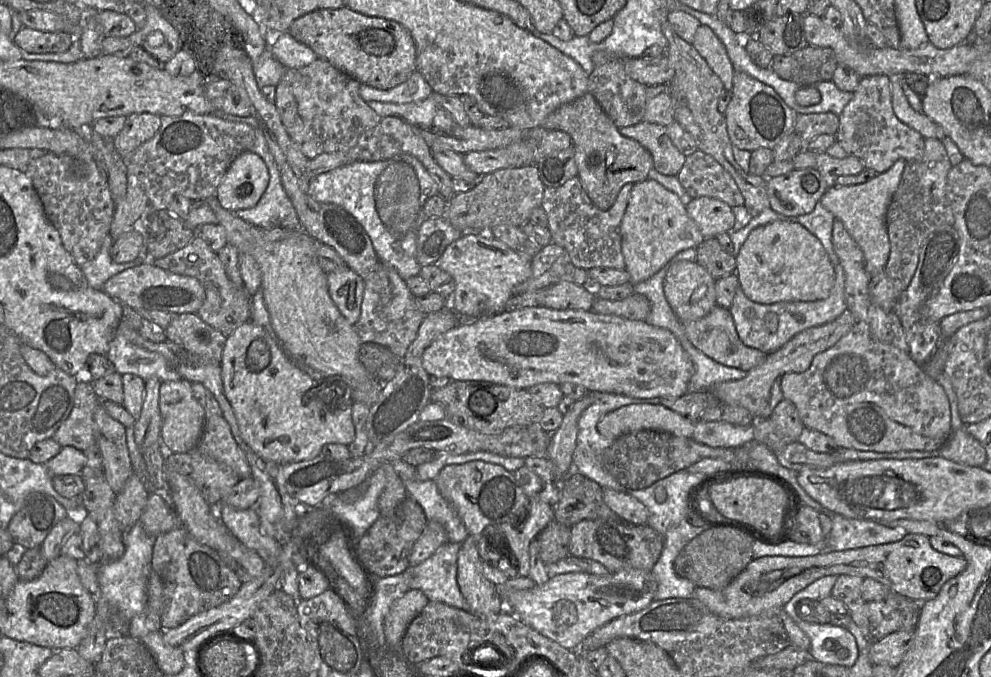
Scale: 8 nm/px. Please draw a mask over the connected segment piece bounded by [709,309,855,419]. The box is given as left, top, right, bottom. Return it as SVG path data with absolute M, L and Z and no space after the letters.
M846 309L833 321L800 332L781 350L769 354L760 365L750 370L745 378L719 383L709 391L722 403L745 408L755 419L769 419L773 411L770 400L775 380L786 373L805 371L818 353L834 345L850 331L854 324L853 314Z

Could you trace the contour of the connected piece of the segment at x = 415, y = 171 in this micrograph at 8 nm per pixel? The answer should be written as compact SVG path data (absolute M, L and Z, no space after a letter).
M400 154L375 162L353 162L322 173L309 181L308 193L317 202L334 204L352 215L364 228L381 264L396 270L407 281L419 274L421 266L416 259L418 230L426 219L424 203L438 194L438 187L423 164L415 157Z

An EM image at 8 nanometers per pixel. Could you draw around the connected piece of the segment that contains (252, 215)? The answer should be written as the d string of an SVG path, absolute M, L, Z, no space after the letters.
M215 112L215 114L223 119L229 120L229 121L236 121L236 122L243 122L249 124L251 127L254 128L256 137L255 142L253 146L250 148L249 151L254 152L258 154L265 162L270 175L269 185L261 197L260 201L257 203L257 205L250 209L244 209L239 210L235 212L235 214L243 219L244 221L250 223L251 225L260 228L260 229L272 229L272 228L286 228L286 229L296 229L296 228L302 228L301 222L299 220L298 214L296 212L296 209L289 199L283 184L282 184L282 178L280 171L278 169L278 166L275 162L275 159L273 155L271 154L268 143L266 141L266 138L264 136L264 133L262 132L262 129L260 128L260 125L257 121L257 119L253 116L249 117L238 117L233 116L221 112Z

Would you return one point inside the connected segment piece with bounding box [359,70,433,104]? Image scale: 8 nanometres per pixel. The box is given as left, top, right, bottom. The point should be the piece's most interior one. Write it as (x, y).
(415, 88)

